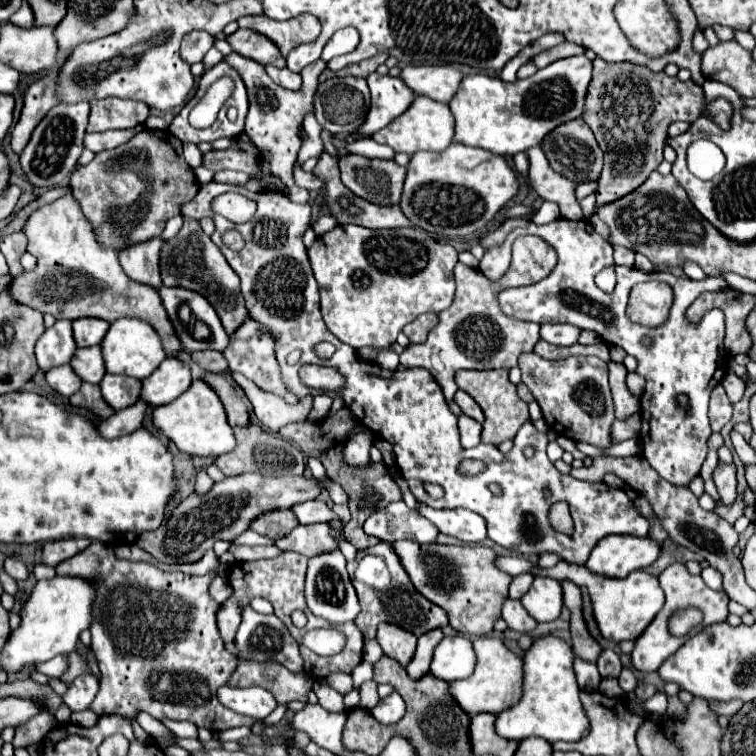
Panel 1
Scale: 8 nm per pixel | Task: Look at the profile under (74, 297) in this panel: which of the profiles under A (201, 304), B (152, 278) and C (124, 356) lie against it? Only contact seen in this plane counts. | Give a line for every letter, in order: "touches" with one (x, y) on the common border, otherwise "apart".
A: touches (171, 321)
B: touches (132, 278)
C: touches (152, 328)

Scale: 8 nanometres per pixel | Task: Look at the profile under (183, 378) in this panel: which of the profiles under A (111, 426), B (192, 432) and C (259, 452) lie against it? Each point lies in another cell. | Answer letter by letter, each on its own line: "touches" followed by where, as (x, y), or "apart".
A: touches (144, 400)
B: touches (176, 397)
C: apart

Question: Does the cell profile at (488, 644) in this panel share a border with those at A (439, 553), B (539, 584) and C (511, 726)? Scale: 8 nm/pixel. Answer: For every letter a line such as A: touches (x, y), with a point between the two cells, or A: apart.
A: touches (482, 635)
B: apart
C: touches (523, 689)

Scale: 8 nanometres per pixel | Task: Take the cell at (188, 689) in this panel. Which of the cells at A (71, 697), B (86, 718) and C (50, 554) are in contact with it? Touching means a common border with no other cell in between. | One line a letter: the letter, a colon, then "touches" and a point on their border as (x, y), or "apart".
A: touches (96, 694)
B: touches (93, 711)
C: touches (74, 555)

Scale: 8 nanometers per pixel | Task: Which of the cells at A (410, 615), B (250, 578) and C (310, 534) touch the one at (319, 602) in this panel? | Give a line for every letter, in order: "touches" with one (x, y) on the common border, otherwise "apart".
A: touches (359, 605)
B: touches (306, 601)
C: touches (322, 552)

